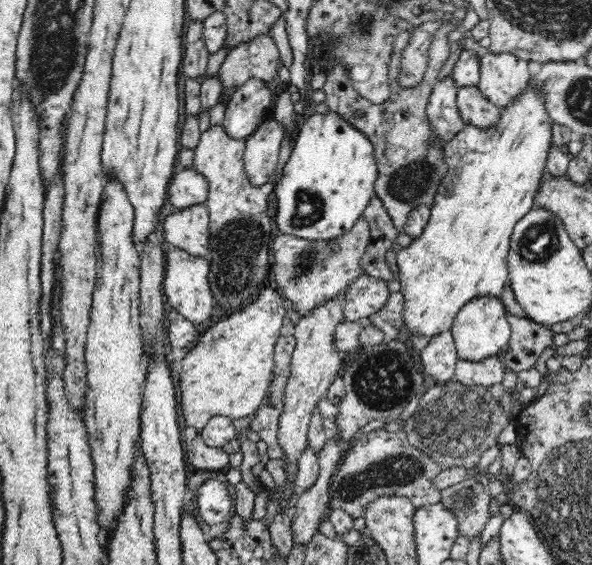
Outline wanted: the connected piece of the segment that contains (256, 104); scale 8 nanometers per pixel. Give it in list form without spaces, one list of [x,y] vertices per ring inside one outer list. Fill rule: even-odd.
[[[251,79],[237,89],[226,106],[223,121],[229,137],[246,139],[252,135],[264,123],[275,94],[259,79]]]

